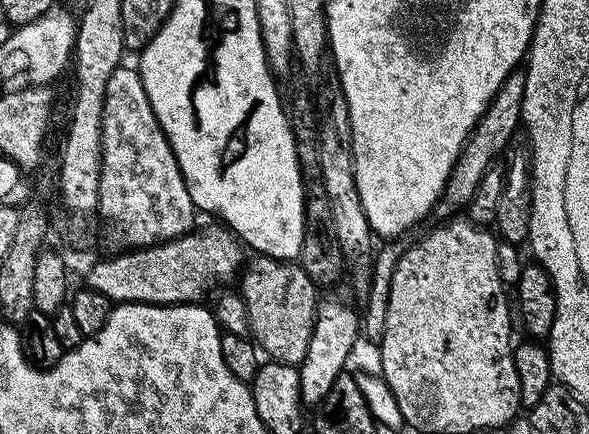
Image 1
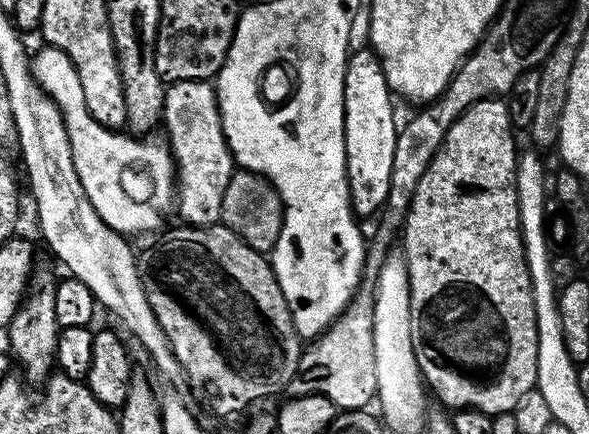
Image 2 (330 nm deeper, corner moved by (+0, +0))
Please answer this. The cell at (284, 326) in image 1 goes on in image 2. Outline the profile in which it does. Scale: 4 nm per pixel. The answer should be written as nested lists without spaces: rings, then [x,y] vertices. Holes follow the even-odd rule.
[[[217,222],[207,226],[179,226],[169,234],[165,240],[157,242],[153,248],[148,248],[143,253],[139,253],[140,281],[146,294],[146,302],[150,304],[150,310],[154,312],[154,318],[158,320],[158,326],[165,331],[166,338],[172,347],[174,358],[180,364],[181,373],[188,376],[188,384],[192,387],[192,392],[200,400],[208,403],[208,408],[212,412],[217,412],[220,416],[228,416],[231,412],[240,412],[243,408],[251,406],[255,400],[264,400],[267,396],[272,396],[275,392],[283,393],[292,379],[296,377],[298,362],[302,351],[302,338],[296,332],[296,327],[290,314],[290,306],[282,294],[282,286],[278,286],[278,278],[274,274],[269,257],[263,252],[254,250],[238,238],[229,228]]]

